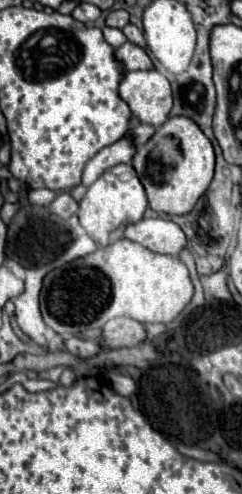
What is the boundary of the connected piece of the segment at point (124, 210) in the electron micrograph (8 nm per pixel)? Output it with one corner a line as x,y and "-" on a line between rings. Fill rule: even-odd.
121,163
121,165
107,169
87,189
85,197
79,203
79,221
91,239
95,239
99,245
107,247
107,245
111,245
123,237
123,227
143,219
143,213
148,208
149,203
145,197
145,189
137,177
133,165

